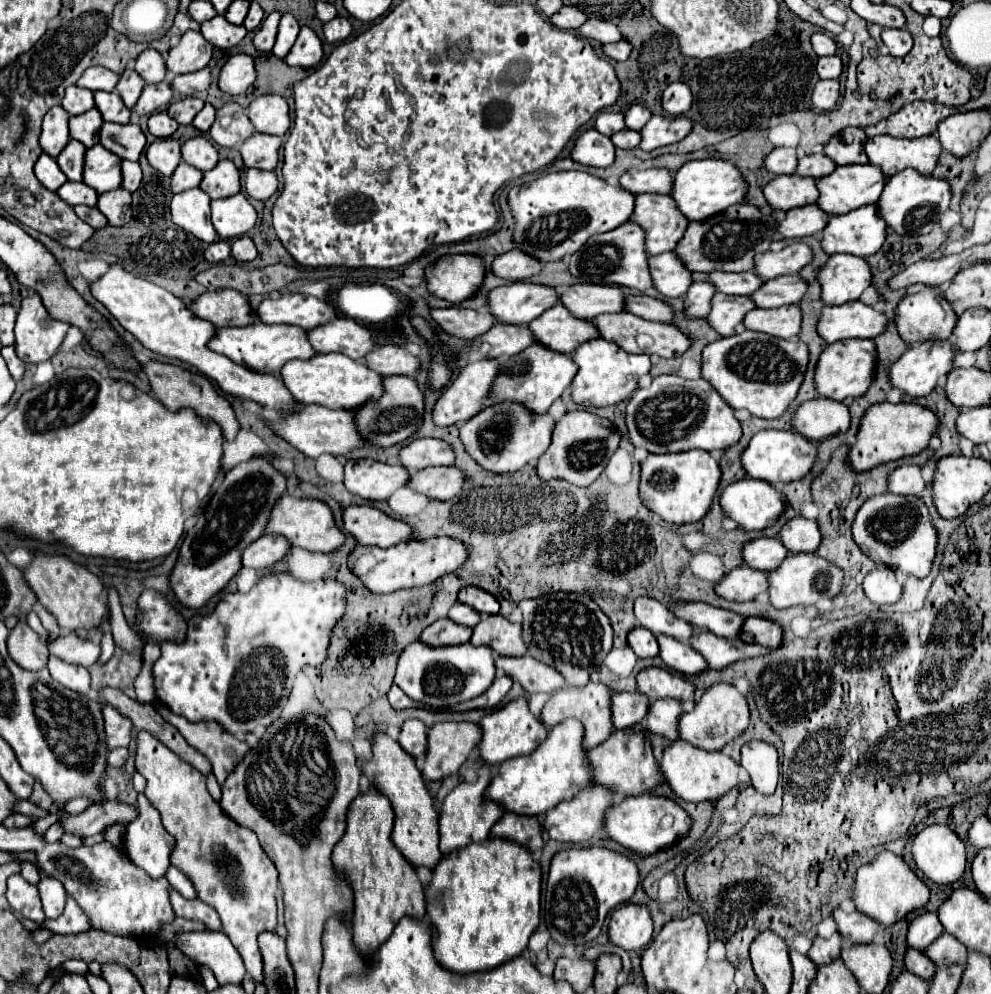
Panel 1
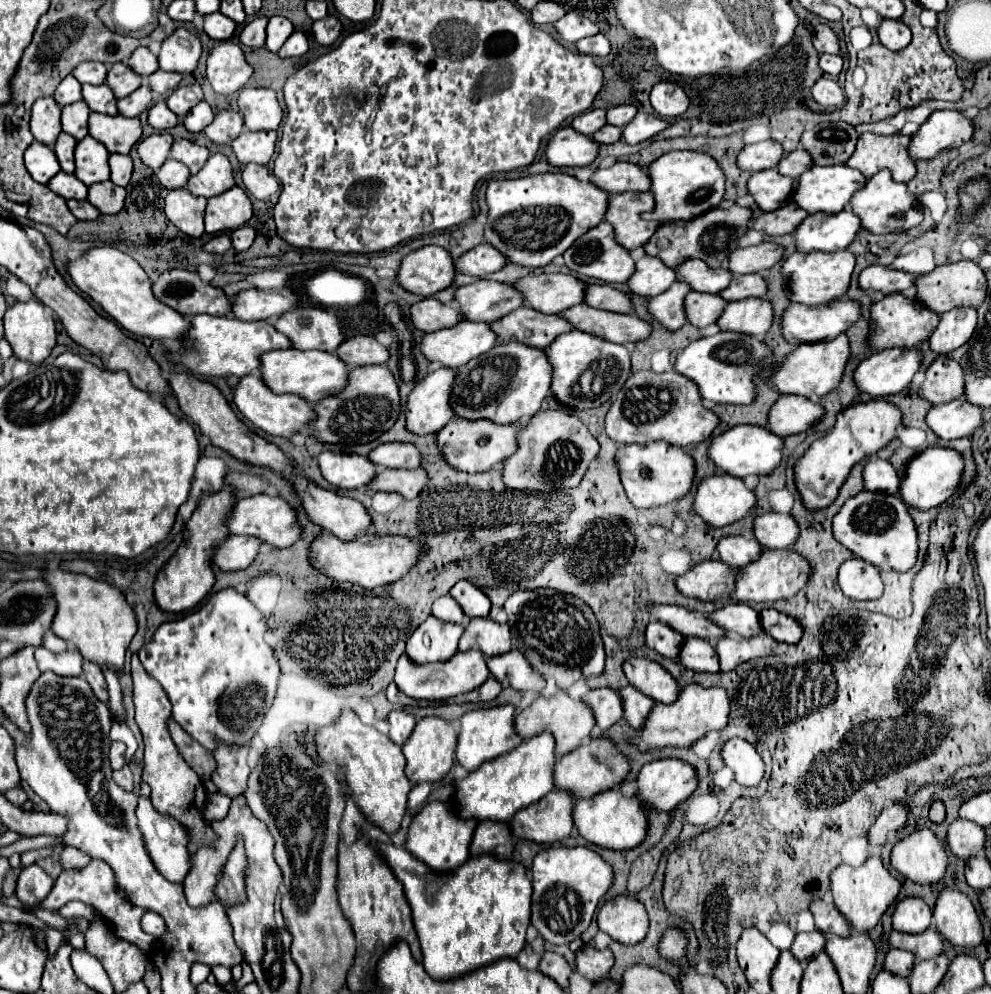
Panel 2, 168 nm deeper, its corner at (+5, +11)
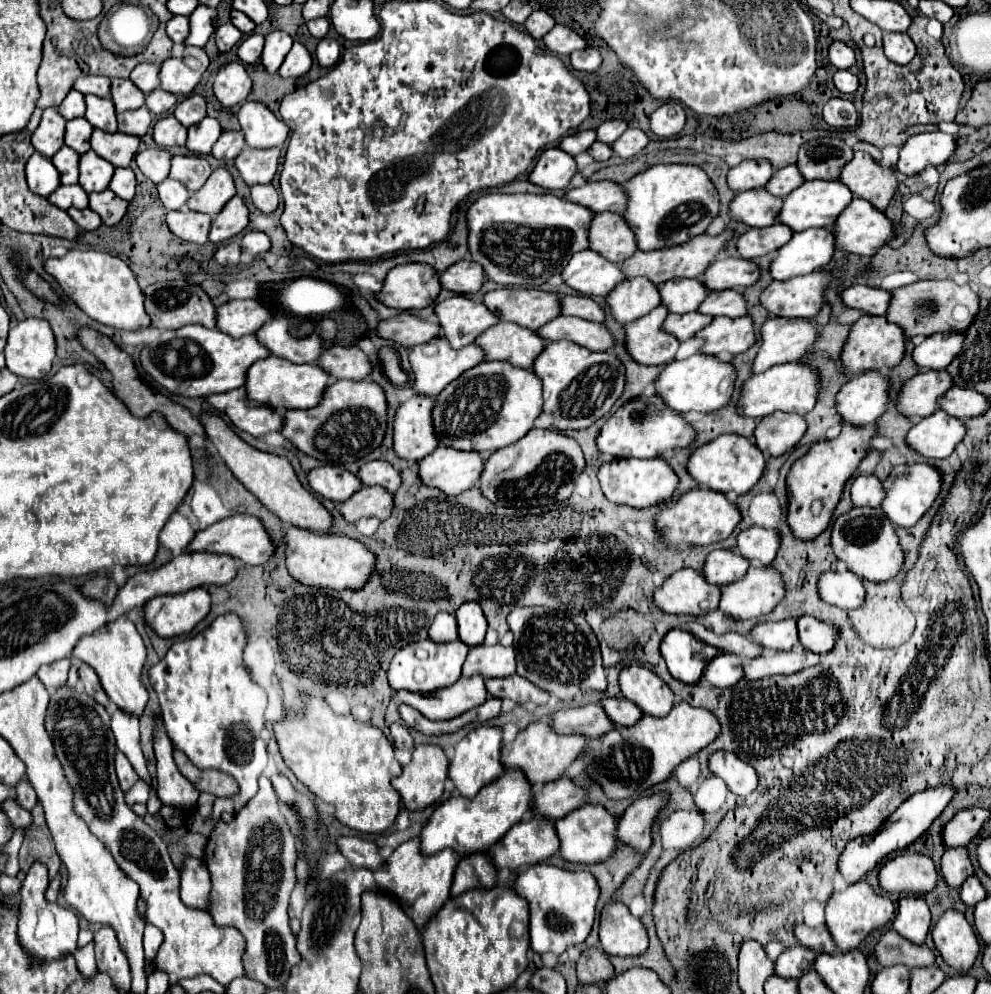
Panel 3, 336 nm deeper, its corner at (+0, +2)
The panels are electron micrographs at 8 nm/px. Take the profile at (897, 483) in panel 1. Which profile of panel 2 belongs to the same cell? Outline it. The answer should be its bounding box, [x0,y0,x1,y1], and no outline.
[863,457,899,493]

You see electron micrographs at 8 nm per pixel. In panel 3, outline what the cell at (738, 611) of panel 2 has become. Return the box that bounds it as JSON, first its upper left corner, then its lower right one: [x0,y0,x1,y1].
[750,618,798,650]

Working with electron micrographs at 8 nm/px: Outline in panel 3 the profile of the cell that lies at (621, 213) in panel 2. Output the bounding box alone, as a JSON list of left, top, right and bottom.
[590,212,638,264]

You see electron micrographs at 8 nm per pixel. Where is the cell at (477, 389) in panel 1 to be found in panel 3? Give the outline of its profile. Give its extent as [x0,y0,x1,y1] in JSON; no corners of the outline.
[394,396,438,460]

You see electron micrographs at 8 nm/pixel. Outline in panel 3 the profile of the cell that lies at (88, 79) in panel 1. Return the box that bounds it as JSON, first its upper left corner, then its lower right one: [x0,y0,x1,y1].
[74,76,110,98]

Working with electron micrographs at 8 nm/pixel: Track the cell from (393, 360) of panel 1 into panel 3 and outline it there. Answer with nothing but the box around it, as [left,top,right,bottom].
[318,346,372,380]

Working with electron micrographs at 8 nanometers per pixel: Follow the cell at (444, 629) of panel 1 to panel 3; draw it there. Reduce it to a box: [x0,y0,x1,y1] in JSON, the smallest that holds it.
[388,638,468,692]

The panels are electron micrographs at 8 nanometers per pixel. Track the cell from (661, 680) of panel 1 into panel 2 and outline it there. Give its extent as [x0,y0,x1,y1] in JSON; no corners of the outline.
[623,657,679,703]

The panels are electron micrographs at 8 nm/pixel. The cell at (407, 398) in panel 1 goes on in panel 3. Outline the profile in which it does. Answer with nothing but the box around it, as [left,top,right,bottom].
[282,380,388,464]

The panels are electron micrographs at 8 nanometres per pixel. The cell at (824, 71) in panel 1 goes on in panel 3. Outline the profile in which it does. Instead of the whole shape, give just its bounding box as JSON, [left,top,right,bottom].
[834,70,858,94]

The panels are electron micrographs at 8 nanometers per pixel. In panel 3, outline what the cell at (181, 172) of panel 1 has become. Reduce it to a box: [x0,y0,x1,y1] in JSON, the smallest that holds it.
[158,178,188,210]

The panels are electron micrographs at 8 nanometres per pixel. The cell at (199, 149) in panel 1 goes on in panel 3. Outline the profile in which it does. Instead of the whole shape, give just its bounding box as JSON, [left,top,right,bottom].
[170,156,212,192]

